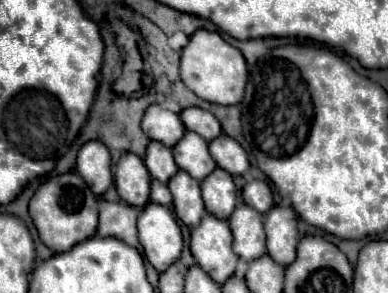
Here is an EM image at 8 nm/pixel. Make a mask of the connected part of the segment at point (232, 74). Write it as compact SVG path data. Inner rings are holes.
M198 29L188 45L182 49L180 77L190 91L194 91L200 99L218 105L238 105L244 97L244 87L248 81L248 69L244 55L228 45L218 33L210 33L206 29Z

